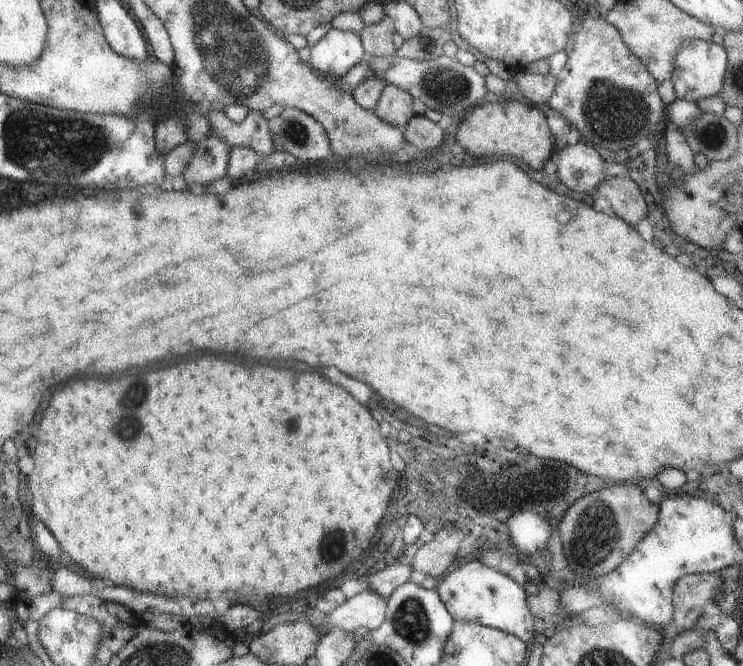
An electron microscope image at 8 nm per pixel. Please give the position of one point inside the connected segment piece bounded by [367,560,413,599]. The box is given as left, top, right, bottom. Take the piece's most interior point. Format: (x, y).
(384, 581)

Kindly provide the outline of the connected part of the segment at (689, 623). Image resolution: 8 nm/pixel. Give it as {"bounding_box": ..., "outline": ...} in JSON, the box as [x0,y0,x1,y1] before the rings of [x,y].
{"bounding_box":[671,573,724,632],"outline":[[[701,573],[681,576],[673,584],[671,624],[677,632],[695,628],[702,607],[712,601],[716,604],[722,594],[724,576],[719,573]]]}

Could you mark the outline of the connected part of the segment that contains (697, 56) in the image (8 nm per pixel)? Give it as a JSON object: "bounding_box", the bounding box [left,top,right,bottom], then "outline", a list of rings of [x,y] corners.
{"bounding_box":[669,40,727,103],"outline":[[[685,40],[673,56],[673,72],[669,76],[675,96],[694,103],[705,97],[715,96],[721,90],[727,63],[725,50],[721,45],[710,40]]]}

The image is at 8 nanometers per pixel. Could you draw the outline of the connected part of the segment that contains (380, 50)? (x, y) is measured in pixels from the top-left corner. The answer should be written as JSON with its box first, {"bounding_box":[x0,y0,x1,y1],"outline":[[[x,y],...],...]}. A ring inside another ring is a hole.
{"bounding_box":[359,17,395,58],"outline":[[[387,17],[372,25],[364,25],[359,32],[364,56],[391,58],[395,55],[391,34],[394,30]]]}

